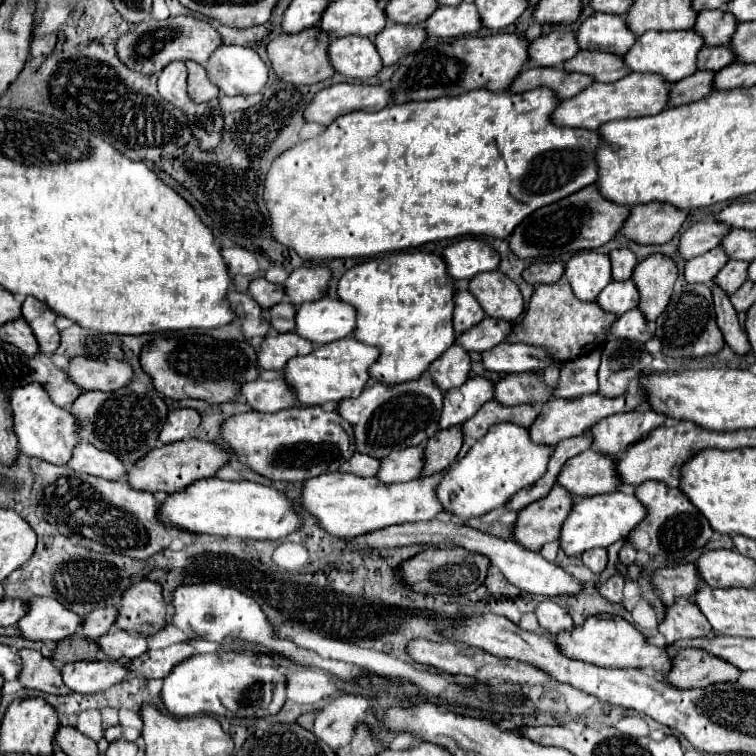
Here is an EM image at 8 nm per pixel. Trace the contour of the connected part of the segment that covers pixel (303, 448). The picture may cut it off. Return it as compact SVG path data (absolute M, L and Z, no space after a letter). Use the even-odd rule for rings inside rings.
M292 407L276 413L260 413L248 411L228 417L222 423L222 443L230 447L230 451L240 459L240 463L248 465L254 473L270 479L270 481L306 481L310 477L338 471L340 465L352 457L354 447L348 431L342 427L346 423L340 419L336 411L324 411L322 407Z

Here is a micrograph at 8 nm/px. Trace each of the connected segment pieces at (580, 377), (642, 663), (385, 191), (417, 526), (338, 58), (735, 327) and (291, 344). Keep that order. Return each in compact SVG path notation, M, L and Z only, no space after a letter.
M592 351L584 357L576 357L560 367L560 379L556 383L556 389L552 391L552 397L562 399L576 399L582 395L596 393L598 389L598 373L600 367L600 353Z
M596 615L588 617L582 627L572 631L564 631L554 637L556 645L566 653L566 657L580 659L598 667L614 667L614 669L654 669L656 675L666 675L672 669L672 657L668 655L666 647L656 647L648 643L648 639L632 627L620 615Z
M548 87L526 93L488 93L482 89L460 97L338 117L324 133L276 157L266 173L264 203L272 223L270 235L276 243L294 249L312 263L370 257L462 235L508 239L512 229L536 209L596 181L594 151L600 135L588 129L556 127L550 121L556 105L558 99Z
M420 521L420 523L402 523L402 525L392 525L392 527L384 527L372 533L366 533L362 537L352 539L352 547L354 549L364 549L364 547L374 547L374 549L394 549L394 547L402 547L402 545L432 545L432 547L442 547L442 545L454 545L454 547L462 547L470 553L480 553L484 557L490 559L490 563L494 567L498 567L504 577L520 587L526 593L538 593L544 597L556 597L556 595L570 595L570 597L578 597L584 591L584 583L578 581L574 575L570 575L568 571L564 571L562 567L546 561L540 553L532 553L526 551L524 547L520 547L518 543L510 541L510 539L500 539L494 537L490 533L482 533L478 529L472 529L468 525L456 525L456 523L442 523L442 521Z
M340 37L328 45L328 59L336 73L348 79L374 77L382 69L380 55L366 37Z
M716 285L710 287L712 295L714 295L714 305L716 305L716 319L718 319L718 327L724 335L726 345L730 345L730 349L736 355L746 355L750 351L750 343L746 339L746 333L742 331L740 323L738 323L738 315L732 307L732 303L728 301L728 295L720 289L716 289Z
M294 331L268 335L260 343L260 349L256 351L256 365L260 369L276 369L276 371L280 371L290 357L308 355L310 351L312 351L312 343L302 339Z

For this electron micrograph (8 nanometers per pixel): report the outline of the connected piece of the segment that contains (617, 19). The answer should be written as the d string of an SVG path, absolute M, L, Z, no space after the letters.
M598 13L580 23L576 31L576 41L584 51L598 49L614 55L624 55L634 45L636 35L630 33L620 15Z

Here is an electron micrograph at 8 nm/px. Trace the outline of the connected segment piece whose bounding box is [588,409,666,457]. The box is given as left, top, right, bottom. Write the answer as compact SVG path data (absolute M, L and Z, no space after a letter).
M652 409L642 413L630 411L608 415L588 429L592 435L592 449L616 457L618 453L622 453L622 449L636 443L652 429L660 427L664 421L666 417L660 417L660 413L652 413Z

